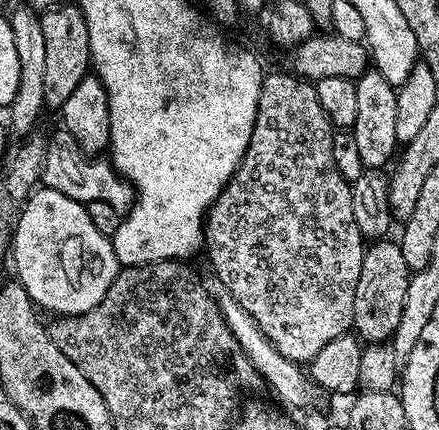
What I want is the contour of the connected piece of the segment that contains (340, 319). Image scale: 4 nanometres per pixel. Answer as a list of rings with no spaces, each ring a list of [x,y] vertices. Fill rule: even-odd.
[[[275,72],[264,75],[261,86],[261,98],[257,98],[257,118],[253,122],[253,134],[249,138],[249,146],[245,150],[243,160],[237,166],[233,178],[221,190],[219,197],[213,202],[213,206],[207,211],[205,221],[205,253],[211,259],[211,268],[215,271],[218,283],[226,288],[233,298],[243,307],[257,322],[273,342],[273,346],[285,358],[293,363],[303,366],[317,356],[318,351],[333,338],[341,338],[348,335],[353,328],[353,294],[357,290],[357,278],[361,278],[361,262],[365,247],[364,236],[357,228],[353,218],[351,184],[337,170],[337,162],[333,162],[333,138],[331,137],[333,126],[321,110],[321,102],[317,102],[317,90],[314,83],[304,80],[294,74],[286,76],[283,72]]]

